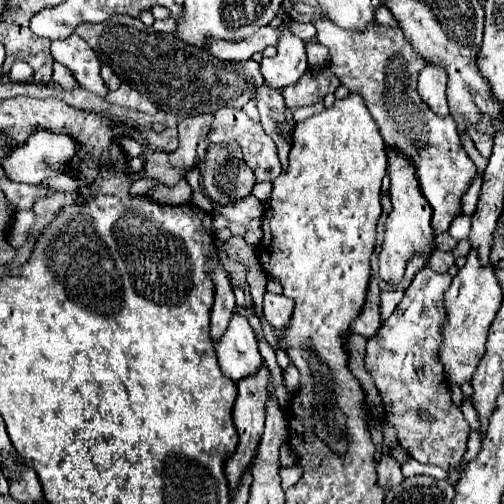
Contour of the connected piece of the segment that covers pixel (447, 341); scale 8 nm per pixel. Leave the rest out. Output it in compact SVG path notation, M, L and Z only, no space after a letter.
M470 250L466 256L466 264L454 276L448 292L446 292L446 312L448 322L444 326L444 344L440 346L440 360L446 368L446 376L450 386L460 386L472 380L472 374L484 354L488 328L500 308L502 302L502 286L496 278L494 264L486 266L480 262L476 250Z

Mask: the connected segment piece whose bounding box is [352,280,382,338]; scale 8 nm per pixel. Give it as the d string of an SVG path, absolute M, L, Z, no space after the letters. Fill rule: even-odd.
M370 280L364 310L356 318L356 322L352 322L352 332L362 334L364 338L372 338L372 336L378 334L380 326L382 326L382 318L380 318L380 286L378 286L376 280Z

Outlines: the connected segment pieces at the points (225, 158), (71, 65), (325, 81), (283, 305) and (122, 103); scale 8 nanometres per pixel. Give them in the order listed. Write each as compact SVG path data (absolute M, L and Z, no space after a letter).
M236 144L210 146L198 168L204 178L204 192L216 206L236 204L252 194L256 184L254 174L244 164L242 152Z
M68 36L64 40L52 42L52 56L56 62L66 66L78 84L96 96L106 96L110 90L100 78L100 60L94 54L94 50L80 38L80 36Z
M310 68L306 74L292 86L284 88L286 106L294 112L302 106L322 102L326 94L334 94L340 86L340 80L332 74L330 68Z
M266 292L262 306L263 318L274 328L284 328L292 316L294 300L286 298L284 294L270 294Z
M122 84L122 88L110 92L106 96L106 100L114 106L120 106L120 108L132 108L132 110L138 110L138 112L146 112L146 114L156 114L158 108L144 96L140 96L136 90L132 90L130 86Z

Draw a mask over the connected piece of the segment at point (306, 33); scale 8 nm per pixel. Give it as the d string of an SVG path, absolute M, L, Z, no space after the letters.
M294 22L292 24L292 32L296 36L300 36L304 42L310 42L316 36L316 28L314 24L302 24L302 22Z

